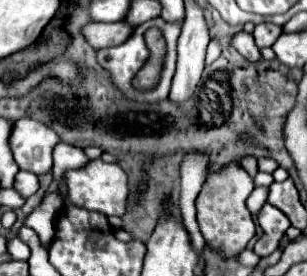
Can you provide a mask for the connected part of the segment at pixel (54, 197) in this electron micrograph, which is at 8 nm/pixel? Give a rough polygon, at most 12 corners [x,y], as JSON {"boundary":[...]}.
{"boundary":[[61,190],[49,192],[23,220],[49,248],[63,198]]}

